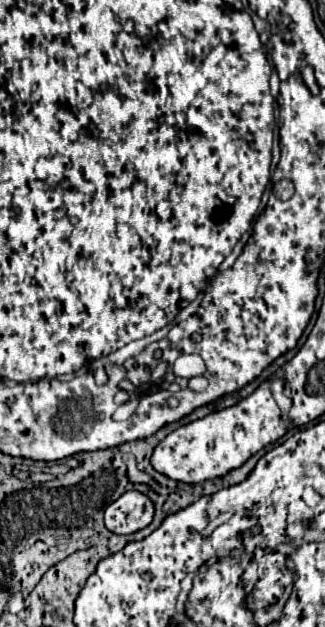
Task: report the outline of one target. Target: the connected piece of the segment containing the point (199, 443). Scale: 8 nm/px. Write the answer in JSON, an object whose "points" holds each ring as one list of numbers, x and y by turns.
{"points":[[263,382,251,396,247,396,239,404,213,412,201,420,195,420,171,432,155,448,151,456,151,464,157,472,173,480,197,484,217,476,225,476,229,470,239,468,255,452,279,440,285,434,285,430,289,428,281,420,281,410,269,390,269,384]]}

